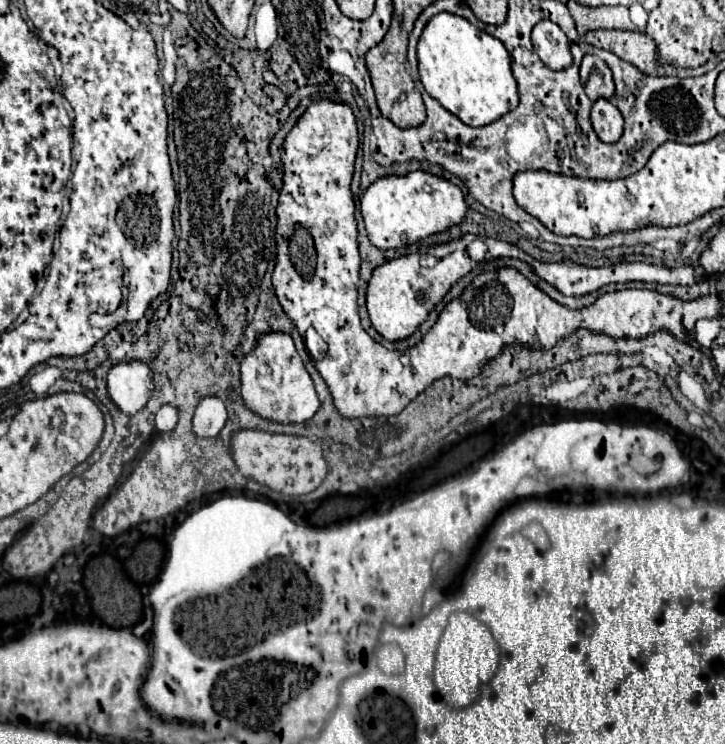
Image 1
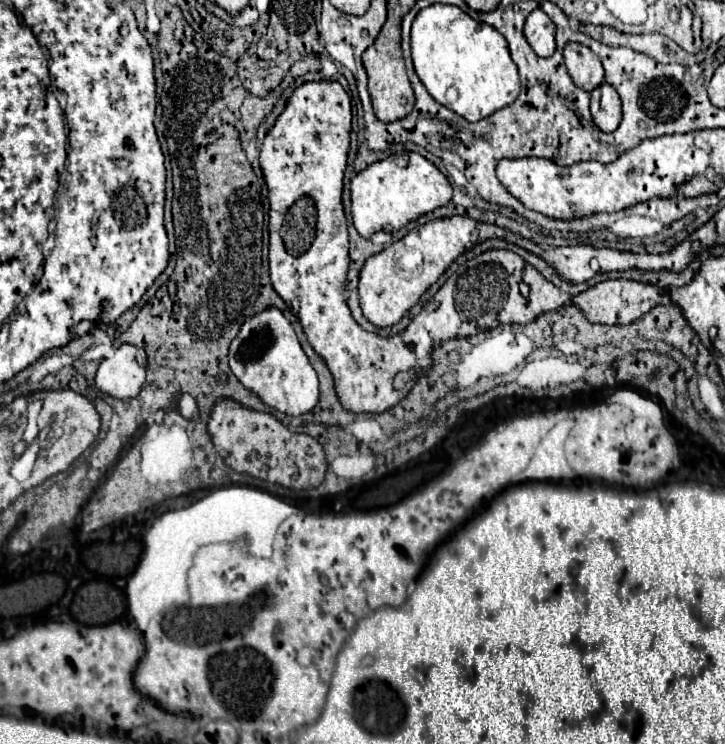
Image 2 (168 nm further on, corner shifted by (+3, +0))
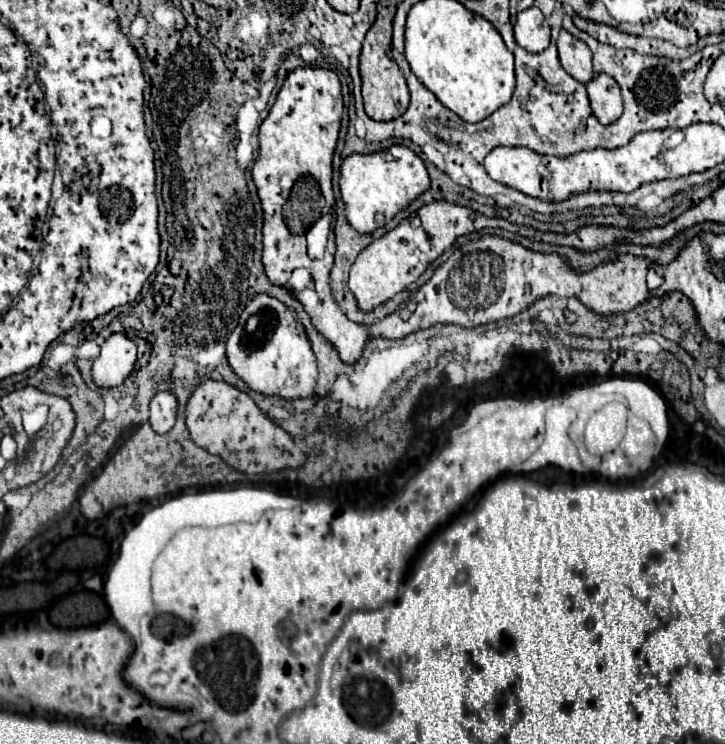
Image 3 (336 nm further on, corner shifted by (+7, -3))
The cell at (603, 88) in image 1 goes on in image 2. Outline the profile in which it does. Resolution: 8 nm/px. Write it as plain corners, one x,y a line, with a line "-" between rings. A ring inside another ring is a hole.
566,43
564,47
564,63
572,77
572,81
584,89
592,91
604,81
604,69
598,55
580,43

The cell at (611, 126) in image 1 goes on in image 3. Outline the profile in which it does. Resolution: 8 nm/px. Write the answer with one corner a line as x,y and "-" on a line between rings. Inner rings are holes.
598,74
586,84
586,90
588,90
592,112
600,124
608,126
616,122
616,118
620,118
622,96
620,96
620,86
616,84
614,78
606,74

